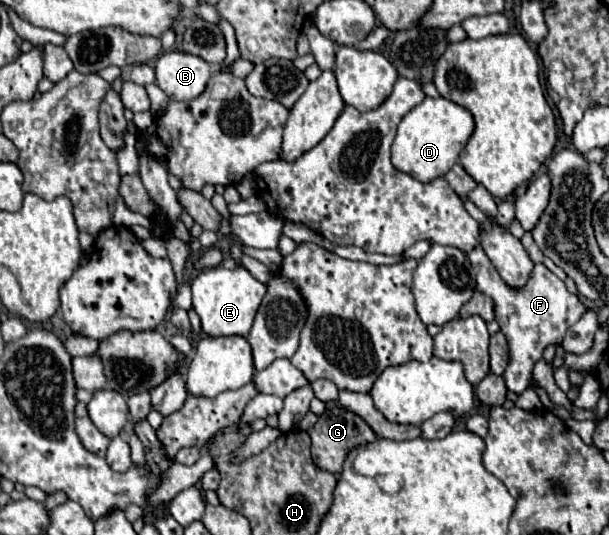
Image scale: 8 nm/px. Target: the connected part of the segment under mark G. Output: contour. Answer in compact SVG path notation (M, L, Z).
M330 406L324 410L324 414L318 416L318 422L308 430L310 438L312 438L312 460L320 470L332 472L332 474L340 474L342 472L342 464L346 460L346 454L350 450L354 450L354 446L362 446L368 442L376 440L376 434L372 432L372 428L356 414L340 408L340 406Z

